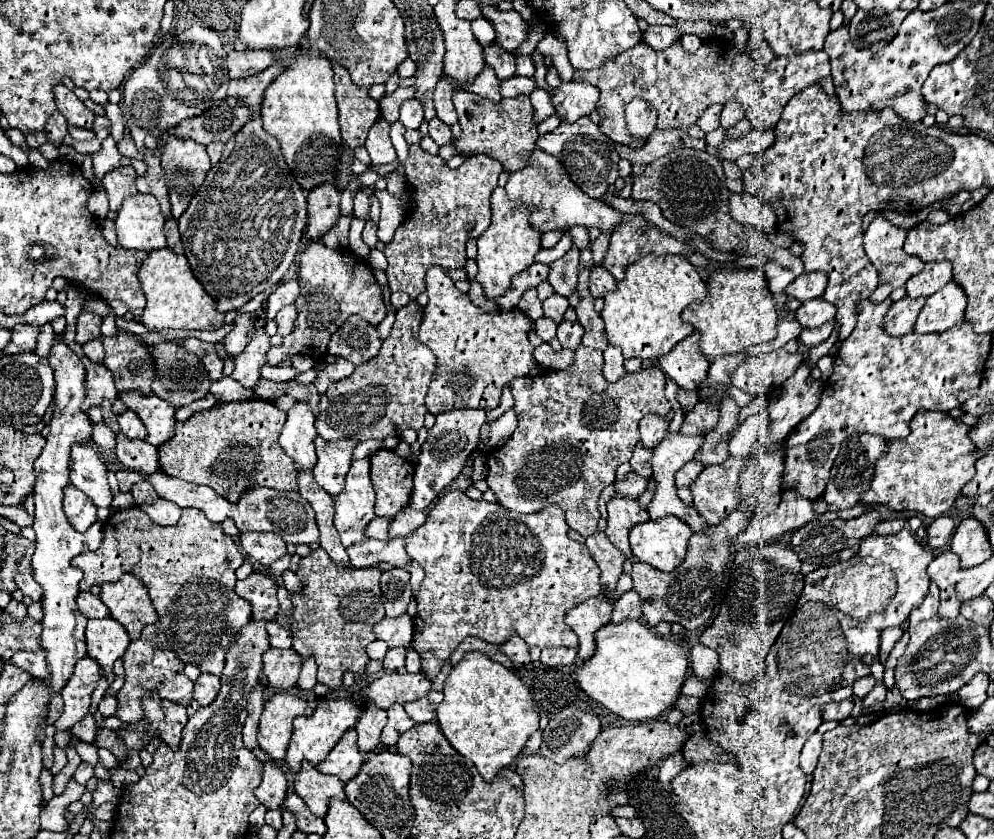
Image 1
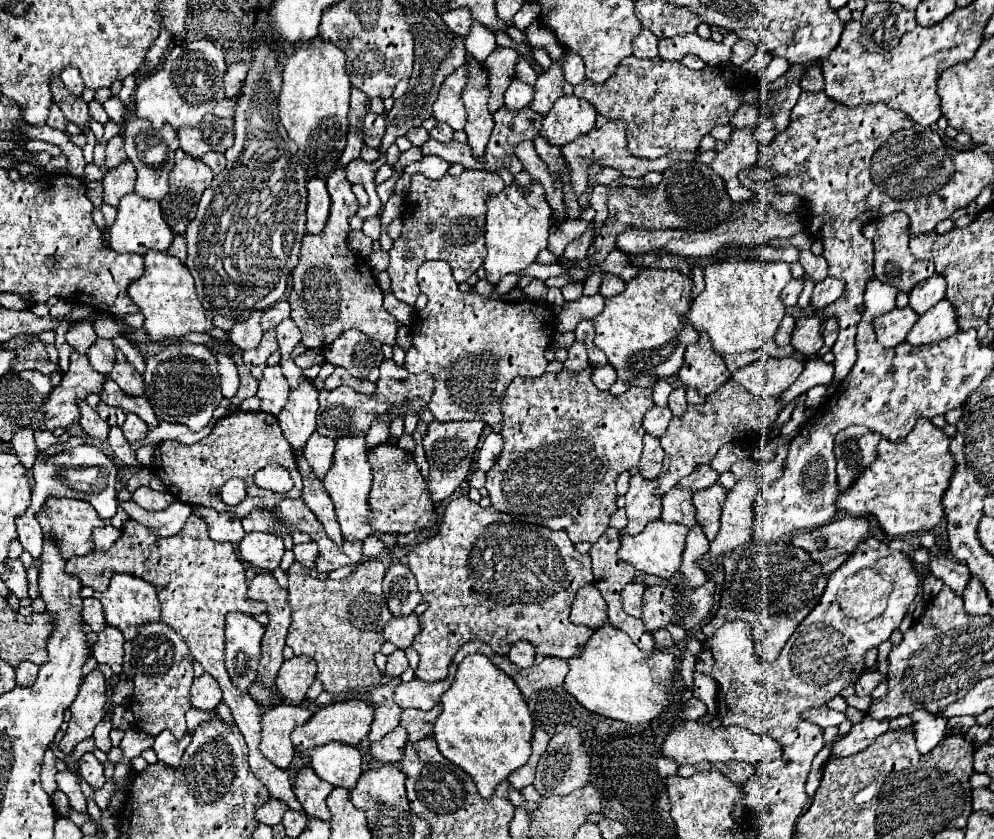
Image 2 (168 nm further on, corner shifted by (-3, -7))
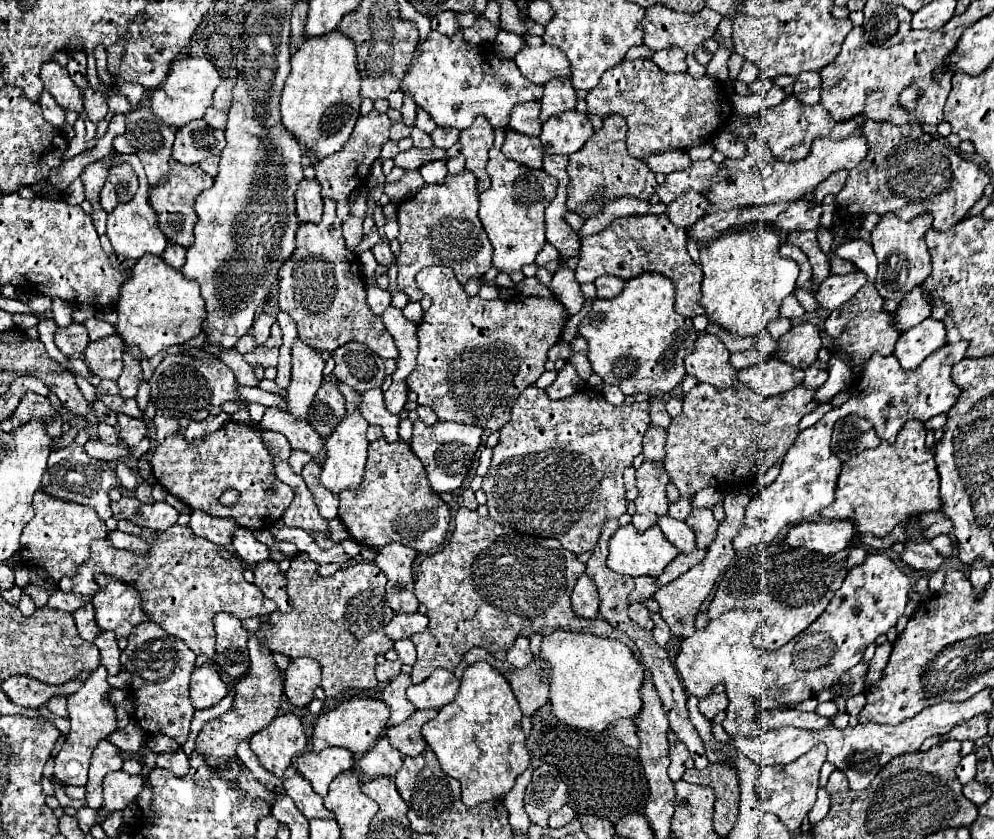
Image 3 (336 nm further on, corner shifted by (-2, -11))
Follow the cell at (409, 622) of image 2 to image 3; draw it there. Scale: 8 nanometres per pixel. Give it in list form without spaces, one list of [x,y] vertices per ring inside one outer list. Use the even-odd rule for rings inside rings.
[[[399,612],[395,614],[395,618],[385,626],[385,634],[393,640],[401,640],[401,638],[411,638],[415,632],[421,632],[423,628],[427,628],[429,618],[425,614],[419,612]]]

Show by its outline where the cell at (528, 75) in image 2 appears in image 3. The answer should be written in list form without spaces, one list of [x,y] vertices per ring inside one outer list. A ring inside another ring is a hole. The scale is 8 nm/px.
[[[463,30],[453,36],[429,32],[413,54],[413,60],[401,80],[401,92],[409,92],[417,106],[429,112],[437,126],[465,130],[477,116],[489,118],[493,128],[507,128],[511,110],[517,104],[541,100],[543,88],[523,78],[515,60],[503,60],[489,44],[469,46]]]

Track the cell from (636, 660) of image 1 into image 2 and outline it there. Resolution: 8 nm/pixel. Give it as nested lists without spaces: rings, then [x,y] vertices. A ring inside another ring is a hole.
[[[602,626],[590,636],[580,656],[570,658],[570,672],[564,688],[590,712],[630,722],[644,724],[654,720],[670,704],[668,696],[676,680],[676,656],[668,650],[640,650],[626,632],[614,626]]]

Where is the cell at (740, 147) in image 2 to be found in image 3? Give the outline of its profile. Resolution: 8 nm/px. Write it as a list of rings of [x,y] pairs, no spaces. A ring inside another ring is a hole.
[[[711,160],[691,162],[691,166],[687,170],[667,174],[665,182],[657,188],[657,194],[659,194],[661,202],[669,204],[669,202],[673,202],[677,196],[681,196],[687,190],[703,192],[705,186],[707,186],[707,178],[711,174],[715,174],[715,170],[717,170],[717,164],[711,162]]]

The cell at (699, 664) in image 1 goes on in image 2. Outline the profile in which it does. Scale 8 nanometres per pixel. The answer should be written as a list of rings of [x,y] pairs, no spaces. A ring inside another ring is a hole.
[[[694,672],[694,684],[692,684],[692,694],[702,700],[707,706],[707,712],[710,712],[712,716],[717,716],[716,705],[716,690],[718,690],[718,684],[714,678],[710,678],[708,674],[704,672]]]

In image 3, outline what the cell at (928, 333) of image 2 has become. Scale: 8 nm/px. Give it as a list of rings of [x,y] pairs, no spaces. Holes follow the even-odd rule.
[[[927,318],[921,324],[901,332],[893,356],[903,370],[915,370],[931,352],[945,344],[945,326],[939,320]]]

